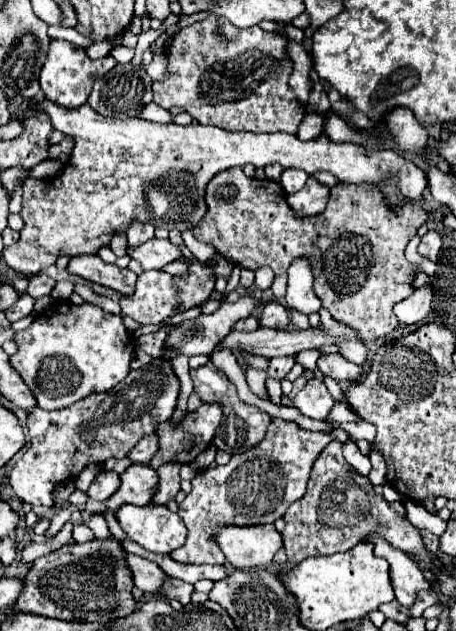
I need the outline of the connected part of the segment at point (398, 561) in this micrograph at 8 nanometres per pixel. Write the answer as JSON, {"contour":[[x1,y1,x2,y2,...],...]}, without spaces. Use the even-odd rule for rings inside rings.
{"contour":[[370,535,366,541,374,543,374,553,390,563,390,579,394,583,394,593,404,607,412,607,420,591,434,589,434,583,422,575,418,565,410,561,410,557,406,557,402,551,392,549,380,535]]}

